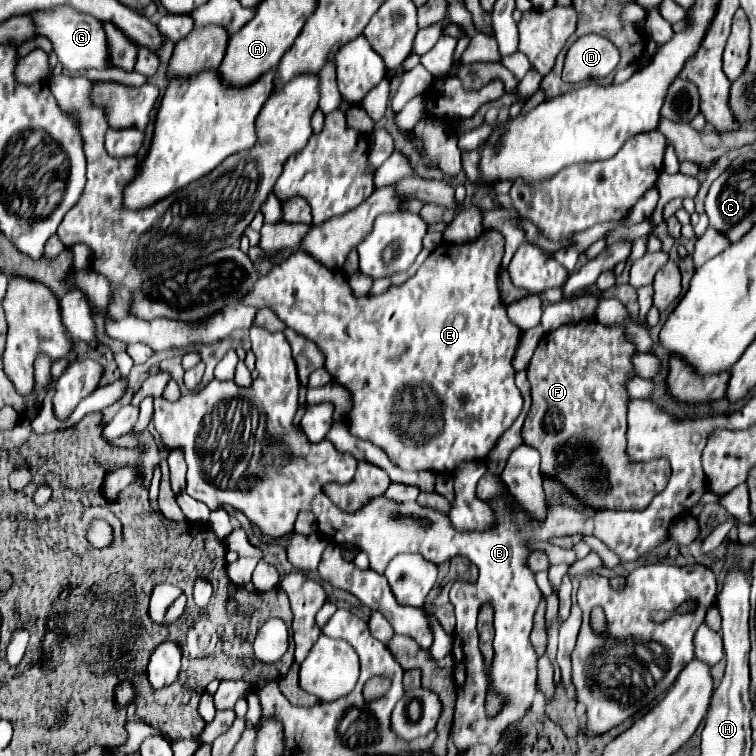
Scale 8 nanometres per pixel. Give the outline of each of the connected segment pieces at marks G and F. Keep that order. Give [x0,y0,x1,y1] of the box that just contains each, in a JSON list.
[[31,8,113,72],[523,320,671,510]]

